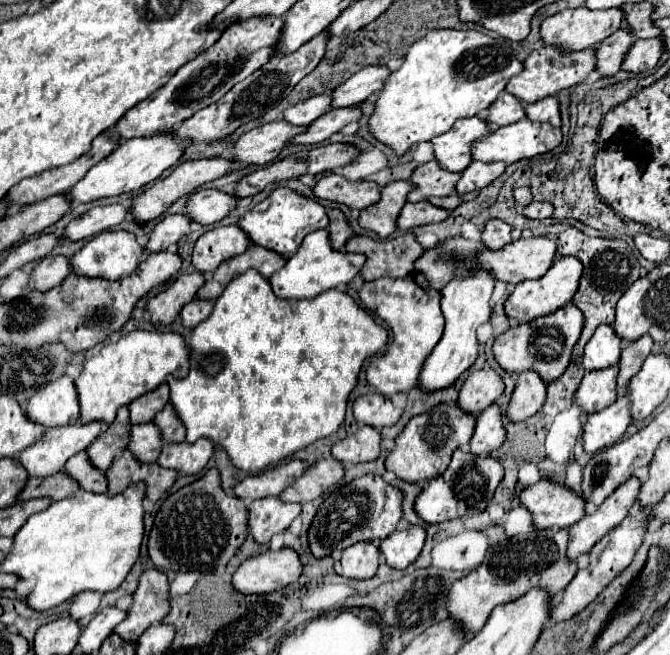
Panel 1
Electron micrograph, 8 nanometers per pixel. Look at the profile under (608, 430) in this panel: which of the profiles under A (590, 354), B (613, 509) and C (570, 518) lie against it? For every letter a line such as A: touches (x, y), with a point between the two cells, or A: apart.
A: apart
B: apart
C: apart

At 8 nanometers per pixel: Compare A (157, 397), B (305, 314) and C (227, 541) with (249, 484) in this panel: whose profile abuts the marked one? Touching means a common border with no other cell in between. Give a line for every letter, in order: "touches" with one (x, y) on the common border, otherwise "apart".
A: apart
B: touches (271, 465)
C: touches (240, 498)

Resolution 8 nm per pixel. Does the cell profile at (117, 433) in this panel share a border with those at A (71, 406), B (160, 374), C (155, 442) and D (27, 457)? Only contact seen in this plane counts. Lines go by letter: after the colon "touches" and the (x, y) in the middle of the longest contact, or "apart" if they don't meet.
A: apart
B: touches (116, 413)
C: touches (129, 437)
D: touches (97, 437)

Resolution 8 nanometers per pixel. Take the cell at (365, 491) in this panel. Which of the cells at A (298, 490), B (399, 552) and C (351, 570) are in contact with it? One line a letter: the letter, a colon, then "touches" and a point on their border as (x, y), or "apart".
A: touches (331, 487)
B: touches (387, 535)
C: touches (355, 543)

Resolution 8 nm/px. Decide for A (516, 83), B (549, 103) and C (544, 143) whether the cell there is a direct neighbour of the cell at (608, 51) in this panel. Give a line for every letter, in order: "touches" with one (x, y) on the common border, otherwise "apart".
A: touches (596, 58)
B: apart
C: apart

